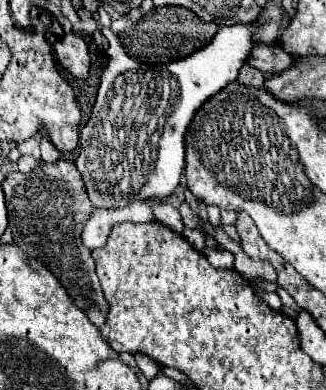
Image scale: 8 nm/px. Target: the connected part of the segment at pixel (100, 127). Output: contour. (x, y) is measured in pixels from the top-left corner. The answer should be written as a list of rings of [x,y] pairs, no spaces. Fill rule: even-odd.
[[[259,19],[247,25],[239,25],[239,23],[225,25],[215,33],[209,45],[197,49],[187,57],[181,57],[177,61],[167,61],[161,65],[149,65],[149,63],[131,59],[123,51],[119,37],[111,29],[107,27],[103,29],[103,35],[109,39],[107,67],[103,69],[103,75],[101,75],[93,113],[85,123],[85,127],[81,129],[81,141],[79,141],[81,149],[75,159],[75,165],[81,171],[85,187],[89,189],[89,199],[93,201],[93,207],[115,209],[131,201],[165,199],[175,191],[185,167],[185,133],[195,113],[215,93],[219,93],[221,89],[225,89],[225,85],[237,79],[239,69],[243,67],[251,49],[255,47],[253,35],[257,33],[257,29],[259,29]]]

